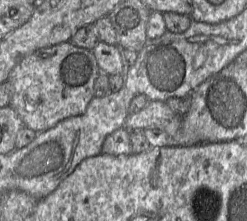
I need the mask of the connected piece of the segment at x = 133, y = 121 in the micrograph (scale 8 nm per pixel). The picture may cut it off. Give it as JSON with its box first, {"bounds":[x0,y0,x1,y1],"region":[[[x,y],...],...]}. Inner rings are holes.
{"bounds":[124,101,182,135],"region":[[[149,101],[143,109],[127,116],[124,127],[129,131],[160,129],[174,135],[181,124],[182,115],[175,113],[165,101]]]}

